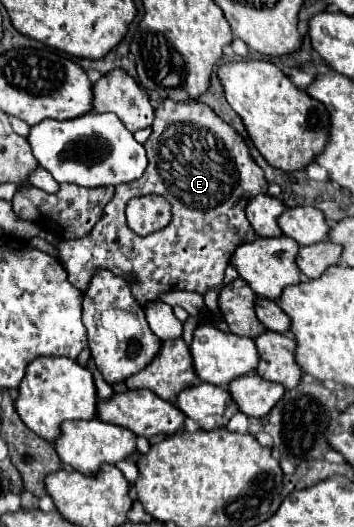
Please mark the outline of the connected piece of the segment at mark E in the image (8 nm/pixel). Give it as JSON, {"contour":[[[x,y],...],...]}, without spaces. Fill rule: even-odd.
{"contour":[[[169,99],[161,101],[159,107],[155,109],[155,121],[151,129],[153,131],[145,141],[147,159],[149,159],[145,173],[137,181],[115,187],[113,199],[105,205],[101,219],[97,221],[97,225],[87,237],[59,241],[61,261],[69,275],[69,281],[81,291],[87,289],[93,271],[103,267],[121,277],[133,273],[137,277],[137,285],[131,285],[131,291],[141,305],[157,299],[159,293],[167,293],[167,291],[205,293],[207,289],[213,289],[223,283],[225,269],[229,265],[229,257],[233,255],[233,249],[237,249],[241,241],[251,241],[255,237],[245,217],[245,205],[251,197],[259,193],[267,193],[267,181],[263,177],[261,167],[251,159],[245,139],[239,133],[233,133],[233,129],[225,125],[225,121],[221,121],[213,113],[213,109],[209,109],[199,101],[185,101],[185,103],[177,103]],[[149,193],[161,195],[171,203],[173,219],[165,229],[147,237],[139,237],[127,227],[125,205],[131,197],[143,197]]]}

